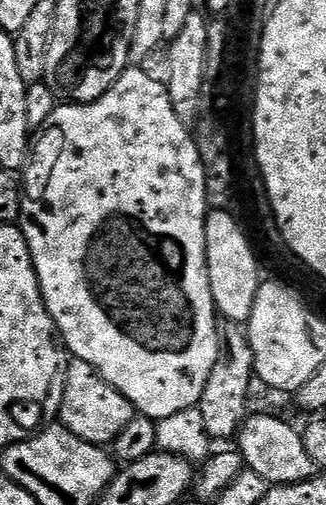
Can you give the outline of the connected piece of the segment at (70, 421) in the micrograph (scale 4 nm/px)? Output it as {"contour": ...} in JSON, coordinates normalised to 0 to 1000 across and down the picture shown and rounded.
{"contour":[[[218,707],[212,715],[215,719],[206,725],[199,719],[196,747],[184,756],[184,772],[190,764],[187,842],[233,863],[245,863],[245,871],[279,875],[285,883],[334,885],[356,871],[356,863],[368,863],[368,855],[380,855],[380,848],[393,848],[393,840],[417,826],[414,808],[380,782],[356,776],[356,768],[344,768],[344,760],[322,756],[267,717],[230,707]]]}

